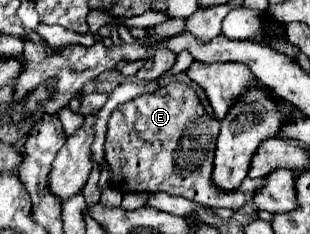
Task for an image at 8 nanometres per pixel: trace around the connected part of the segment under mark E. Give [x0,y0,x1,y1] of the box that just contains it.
[106,86,260,208]

